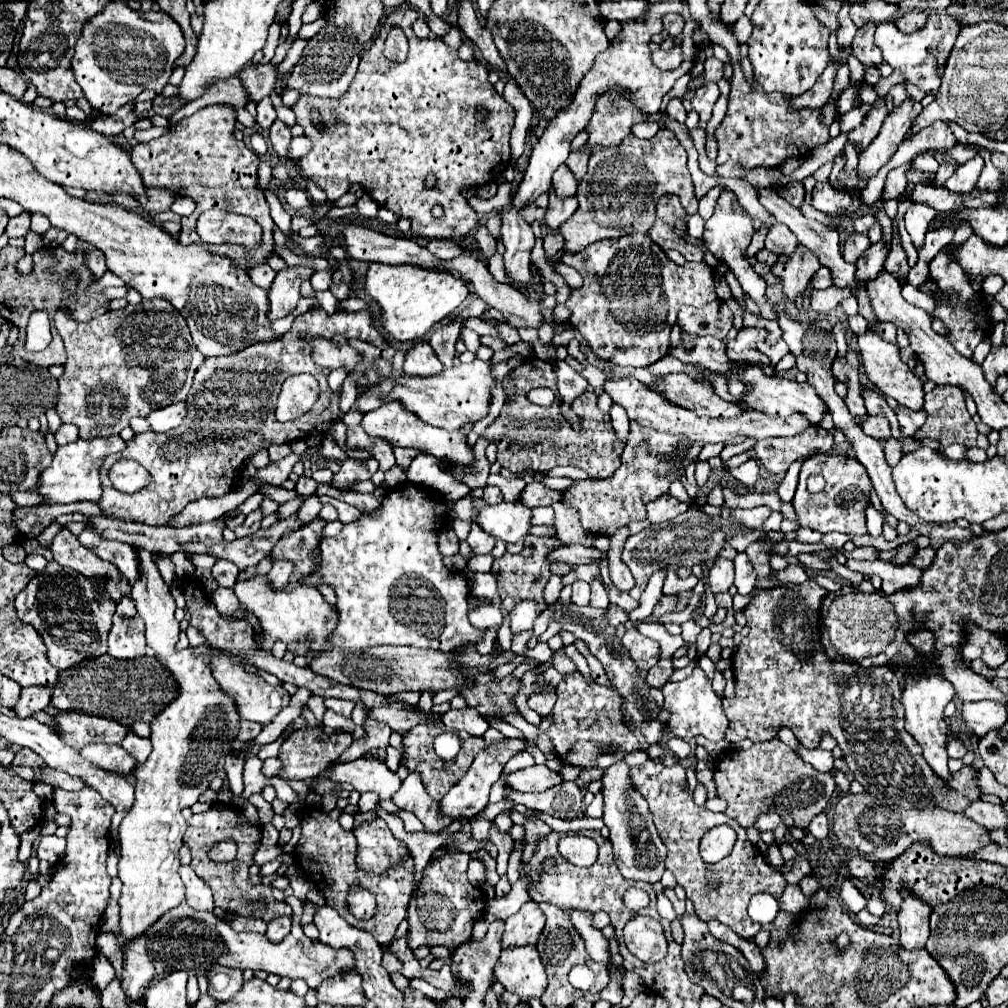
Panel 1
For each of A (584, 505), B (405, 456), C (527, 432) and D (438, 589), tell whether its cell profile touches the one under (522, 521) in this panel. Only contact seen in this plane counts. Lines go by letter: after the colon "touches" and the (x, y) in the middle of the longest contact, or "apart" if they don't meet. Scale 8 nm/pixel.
A: apart
B: apart
C: apart
D: apart

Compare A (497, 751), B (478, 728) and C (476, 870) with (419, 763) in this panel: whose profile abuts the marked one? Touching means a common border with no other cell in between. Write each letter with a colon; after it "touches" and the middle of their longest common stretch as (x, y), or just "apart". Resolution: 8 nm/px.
A: touches (465, 772)
B: touches (469, 733)
C: apart

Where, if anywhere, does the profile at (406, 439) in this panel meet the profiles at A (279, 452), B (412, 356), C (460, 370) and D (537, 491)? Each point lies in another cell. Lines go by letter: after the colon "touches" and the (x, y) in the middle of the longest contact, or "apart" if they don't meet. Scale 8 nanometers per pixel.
A: apart
B: apart
C: touches (419, 417)
D: apart

